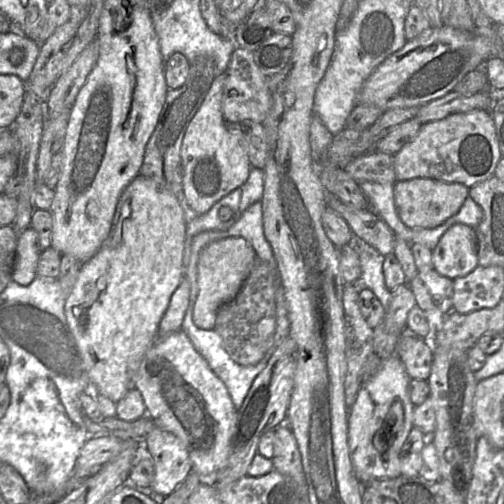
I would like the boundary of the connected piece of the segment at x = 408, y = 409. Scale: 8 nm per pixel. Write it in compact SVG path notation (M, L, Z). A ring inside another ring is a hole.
M397 354L383 359L375 374L360 387L348 414L348 446L355 477L366 485L373 480L401 476L400 451L414 427L416 406L410 398L408 376Z

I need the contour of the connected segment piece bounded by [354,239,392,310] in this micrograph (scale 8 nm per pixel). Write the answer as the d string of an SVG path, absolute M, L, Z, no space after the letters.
M361 239L355 241L355 246L360 258L361 278L360 283L354 284L358 285L359 289L366 287L372 290L387 310L392 291L385 284L383 273L385 257Z

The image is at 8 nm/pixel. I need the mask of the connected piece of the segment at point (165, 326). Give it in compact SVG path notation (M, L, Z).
M183 277L174 291L169 306L159 325L158 338L182 330L182 323L189 304L191 285L187 277Z

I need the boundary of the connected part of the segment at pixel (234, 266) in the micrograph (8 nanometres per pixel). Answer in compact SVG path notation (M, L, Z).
M242 237L212 241L202 250L198 261L198 295L193 309L193 320L199 328L215 328L219 308L239 293L254 266L256 257L251 244Z

